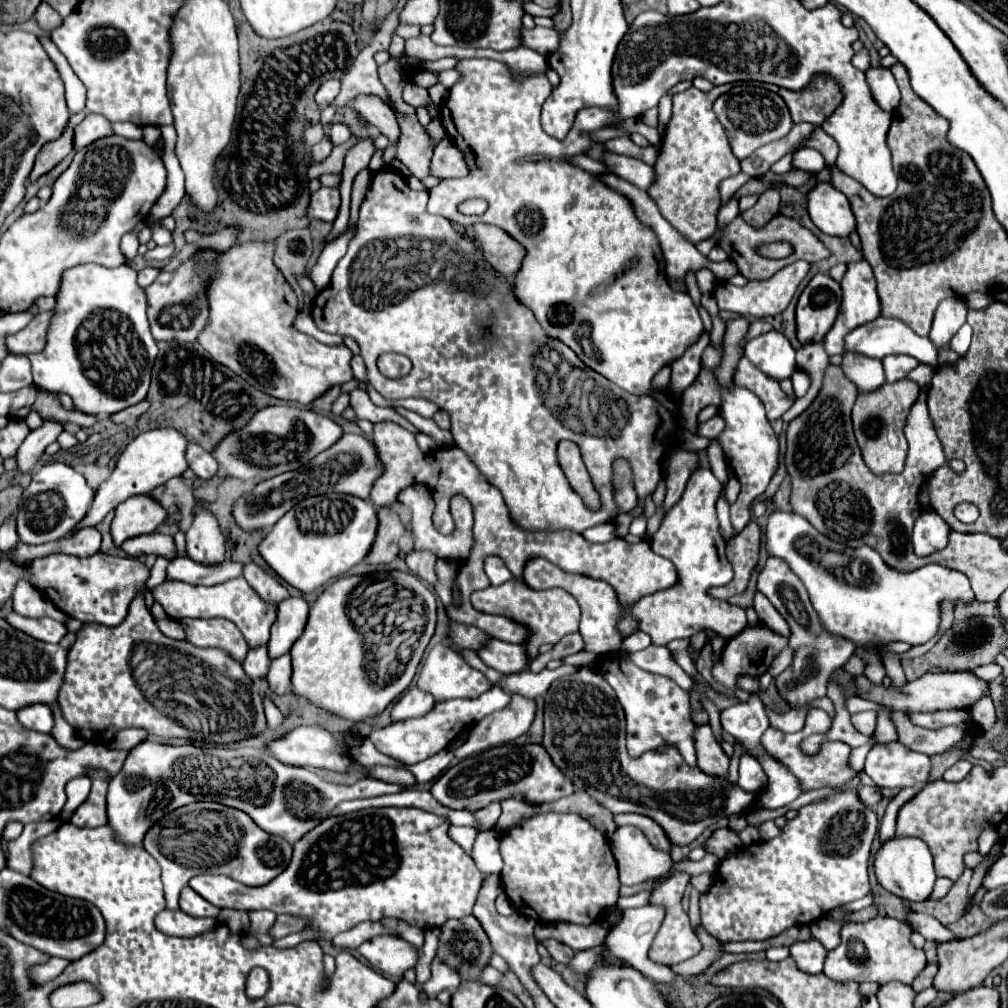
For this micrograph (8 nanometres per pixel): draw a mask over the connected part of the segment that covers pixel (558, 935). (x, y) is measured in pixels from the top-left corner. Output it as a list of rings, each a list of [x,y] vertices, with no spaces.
[[[557,923],[557,925],[537,925],[535,937],[539,941],[547,937],[555,937],[557,941],[573,947],[575,951],[585,951],[601,945],[605,941],[607,927],[601,923],[593,923],[591,927],[571,925],[571,923]]]

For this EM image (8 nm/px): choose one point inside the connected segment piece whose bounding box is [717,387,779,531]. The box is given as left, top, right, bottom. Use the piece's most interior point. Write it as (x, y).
(751, 449)

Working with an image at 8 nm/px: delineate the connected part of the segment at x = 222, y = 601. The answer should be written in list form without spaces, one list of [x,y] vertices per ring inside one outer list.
[[[243,577],[229,579],[227,583],[219,583],[213,587],[197,587],[197,585],[189,585],[189,583],[167,581],[153,589],[153,597],[155,597],[155,601],[159,601],[163,605],[165,613],[173,619],[183,619],[183,617],[225,617],[225,619],[231,619],[243,633],[249,647],[267,645],[269,629],[277,617],[277,605],[271,605],[271,603],[259,599],[259,595],[247,585],[247,581]]]

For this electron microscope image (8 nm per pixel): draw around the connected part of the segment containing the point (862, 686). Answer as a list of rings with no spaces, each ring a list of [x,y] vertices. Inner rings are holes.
[[[937,673],[937,675],[923,675],[915,681],[905,683],[903,687],[883,687],[883,685],[873,685],[865,675],[855,677],[855,695],[869,699],[873,703],[883,705],[889,711],[941,711],[941,709],[969,709],[985,691],[989,689],[987,681],[977,679],[971,673]]]

